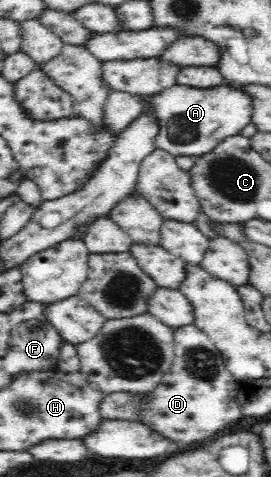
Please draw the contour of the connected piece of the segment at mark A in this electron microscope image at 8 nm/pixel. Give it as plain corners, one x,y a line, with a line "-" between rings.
174,84
157,94
137,95
143,103
145,115
153,115
157,121
157,136
155,136
155,149
160,149
176,156
201,156
211,153
225,138
240,135
241,129
251,122
251,97
237,89
225,84
213,88
188,87

